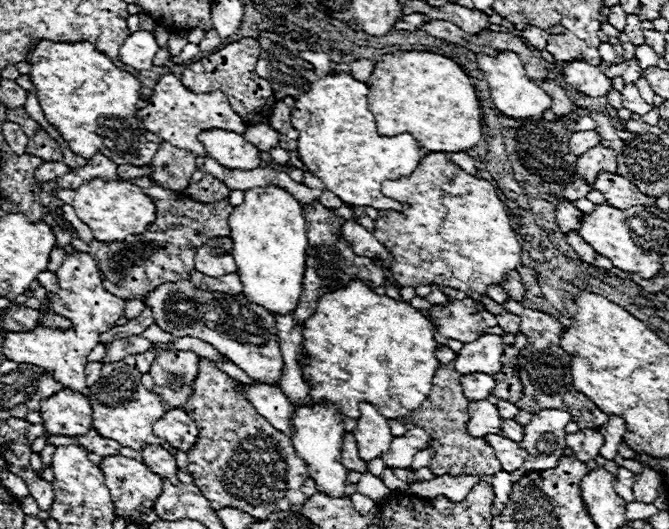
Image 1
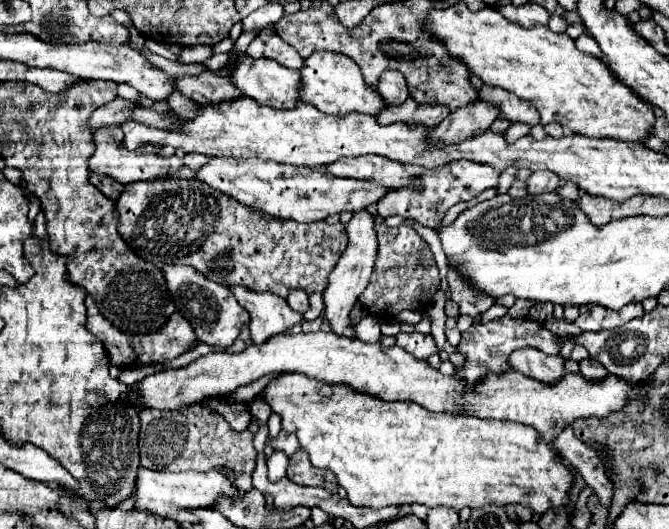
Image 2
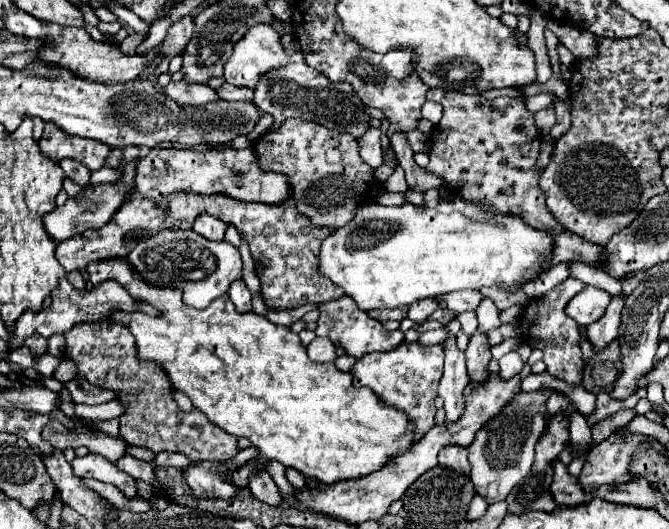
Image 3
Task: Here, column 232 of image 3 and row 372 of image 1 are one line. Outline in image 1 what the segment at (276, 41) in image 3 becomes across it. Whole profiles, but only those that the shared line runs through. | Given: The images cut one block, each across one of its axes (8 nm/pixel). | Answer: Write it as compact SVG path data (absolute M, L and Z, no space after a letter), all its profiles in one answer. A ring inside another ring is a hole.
M74 250L74 254L66 254L56 276L60 280L60 292L46 294L46 298L52 302L54 312L60 312L62 316L68 316L72 320L74 328L68 332L56 332L48 328L36 328L32 332L8 332L8 336L4 338L2 354L8 360L20 364L40 366L52 372L56 376L56 382L60 382L64 388L88 396L86 358L98 344L98 334L114 328L116 320L124 314L124 300L104 290L100 270L90 254L78 250Z

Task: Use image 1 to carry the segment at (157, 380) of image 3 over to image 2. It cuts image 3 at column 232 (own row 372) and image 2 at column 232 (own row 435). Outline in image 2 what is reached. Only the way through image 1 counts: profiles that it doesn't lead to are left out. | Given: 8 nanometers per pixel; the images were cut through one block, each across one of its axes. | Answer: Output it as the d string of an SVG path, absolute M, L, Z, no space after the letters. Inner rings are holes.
M196 404L184 410L140 410L140 464L148 470L164 472L182 472L198 470L206 472L218 466L232 468L236 472L236 488L248 492L252 488L250 474L256 468L258 452L252 446L252 432L236 432L224 416L204 404Z

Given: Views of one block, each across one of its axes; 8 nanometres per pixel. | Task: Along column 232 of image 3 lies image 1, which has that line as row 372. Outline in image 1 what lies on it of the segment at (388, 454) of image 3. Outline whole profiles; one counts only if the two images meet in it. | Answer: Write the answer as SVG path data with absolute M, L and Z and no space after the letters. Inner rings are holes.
M354 280L346 288L330 292L318 300L316 312L310 320L304 322L304 348L306 348L306 366L304 376L312 382L312 398L316 402L332 402L344 416L358 418L358 404L370 402L380 408L380 414L388 420L402 418L410 420L410 414L422 406L430 396L432 378L440 362L436 358L436 340L430 320L416 308L406 302L398 302L388 296L380 296L370 290L364 282Z

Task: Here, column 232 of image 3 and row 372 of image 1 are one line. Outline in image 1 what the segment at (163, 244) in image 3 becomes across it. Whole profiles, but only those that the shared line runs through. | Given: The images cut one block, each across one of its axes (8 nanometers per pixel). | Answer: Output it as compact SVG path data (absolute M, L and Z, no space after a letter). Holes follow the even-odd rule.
M178 280L160 284L144 296L144 304L150 306L154 324L176 338L194 336L212 344L218 352L230 358L250 378L278 386L282 374L282 354L276 336L276 318L268 310L248 302L242 294L204 292L190 280Z

